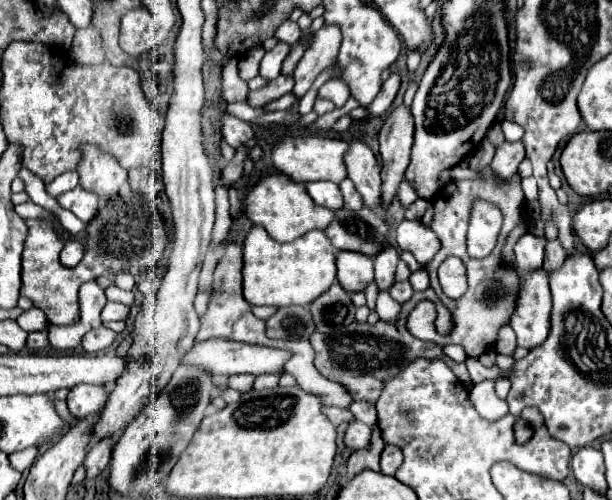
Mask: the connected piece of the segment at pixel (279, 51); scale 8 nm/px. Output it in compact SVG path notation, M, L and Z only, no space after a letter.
M279 42L273 50L269 50L269 52L263 56L259 74L261 74L263 78L267 78L267 80L277 78L277 76L281 74L281 64L283 64L283 60L285 60L287 54L289 54L289 44Z

